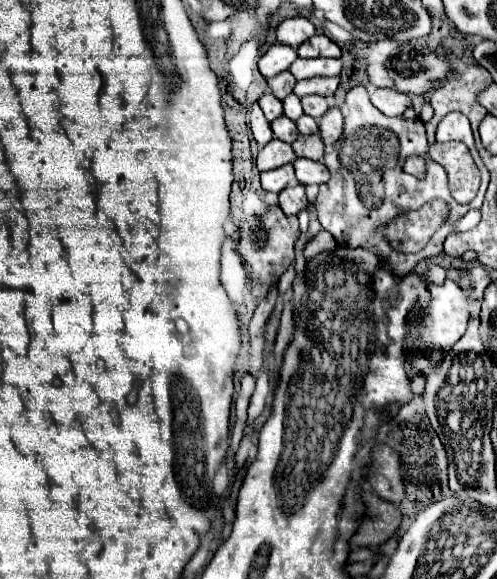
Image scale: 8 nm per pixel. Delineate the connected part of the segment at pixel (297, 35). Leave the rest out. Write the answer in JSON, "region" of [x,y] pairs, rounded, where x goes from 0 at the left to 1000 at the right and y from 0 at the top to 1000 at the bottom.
{"region":[[[577,31],[569,35],[557,52],[553,52],[553,62],[557,62],[557,73],[565,76],[577,76],[586,83],[598,83],[606,73],[614,73],[618,66],[626,66],[634,59],[634,45],[618,35],[618,31]]]}

